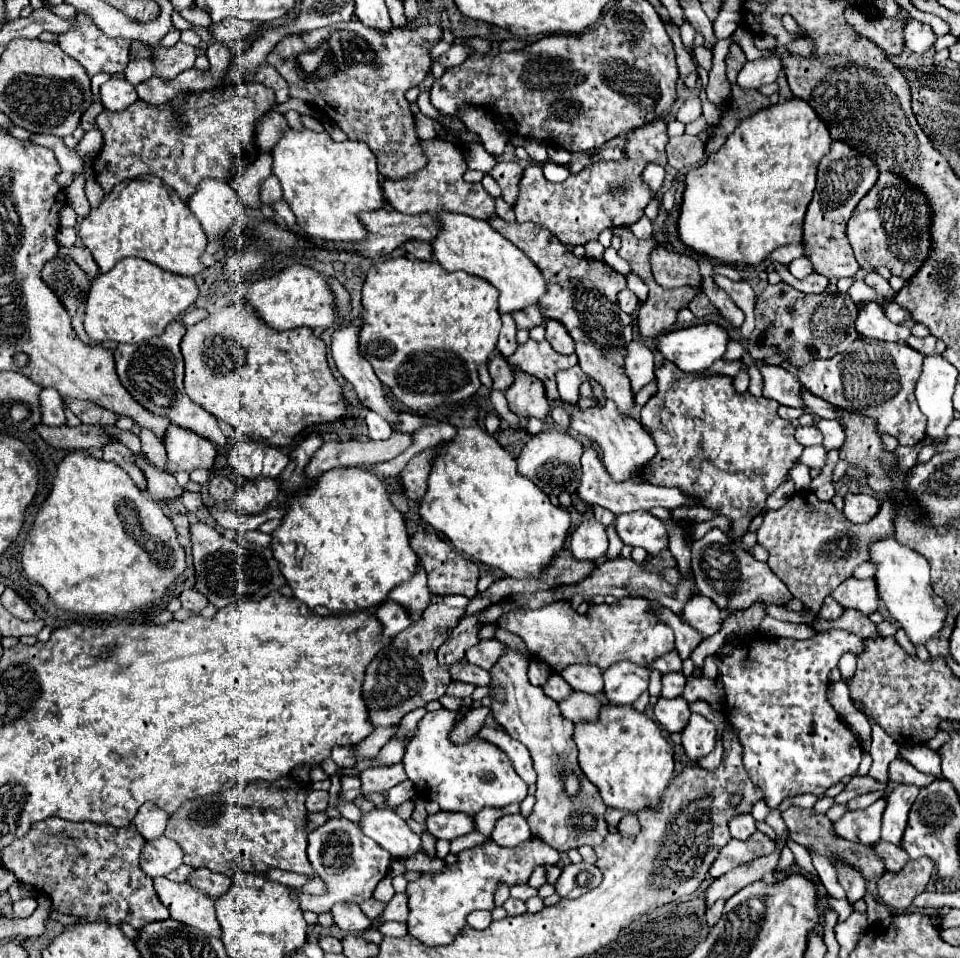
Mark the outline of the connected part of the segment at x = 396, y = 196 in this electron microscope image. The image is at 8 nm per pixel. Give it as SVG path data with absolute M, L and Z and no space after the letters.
M433 137L429 141L419 141L427 165L423 171L413 173L411 177L405 177L403 181L387 181L383 179L381 187L385 193L385 199L393 209L401 213L465 213L477 219L487 219L495 215L495 201L485 191L481 183L465 183L463 173L467 171L463 147L445 141L441 137Z

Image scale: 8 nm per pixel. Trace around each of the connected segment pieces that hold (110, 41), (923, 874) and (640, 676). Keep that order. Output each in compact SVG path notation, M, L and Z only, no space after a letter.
M77 13L75 25L73 25L67 33L61 33L57 41L59 41L59 47L61 47L69 57L77 59L77 61L85 67L87 75L95 75L95 73L101 73L101 71L115 75L115 73L121 73L121 71L127 67L127 63L129 63L131 41L121 39L121 37L119 37L119 39L107 37L107 35L91 21L91 17L87 17L87 13Z
M927 857L909 861L899 873L885 871L885 875L877 883L881 901L893 911L905 911L911 905L911 901L925 891L931 873L933 861Z
M619 661L603 673L603 695L607 703L631 705L649 685L649 669L633 665L629 661Z

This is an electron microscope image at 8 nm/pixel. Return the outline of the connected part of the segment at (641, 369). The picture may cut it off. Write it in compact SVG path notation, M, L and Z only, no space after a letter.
M633 341L627 347L625 373L631 379L631 389L635 393L639 389L643 389L647 383L651 383L655 379L655 375L653 375L653 353L645 345Z

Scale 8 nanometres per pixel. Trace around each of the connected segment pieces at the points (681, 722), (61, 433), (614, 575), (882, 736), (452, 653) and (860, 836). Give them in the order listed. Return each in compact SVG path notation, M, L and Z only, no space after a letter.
M659 697L657 699L657 705L653 707L653 713L655 713L655 719L669 731L669 733L681 733L683 727L687 725L689 721L689 703L683 699L683 697L673 697L673 699L667 699L667 697Z
M39 423L35 431L57 449L101 449L111 437L99 425L77 425L77 427L49 427Z
M617 557L617 559L611 559L611 561L605 561L601 563L587 579L575 583L575 585L569 585L569 587L563 587L563 593L561 593L561 599L565 597L575 597L575 595L581 595L581 597L593 597L593 595L601 595L601 597L607 597L607 595L613 595L615 599L621 599L625 595L631 595L631 597L647 597L663 607L669 607L673 613L681 615L681 611L685 606L685 603L689 601L691 593L699 593L697 591L697 585L695 585L695 575L693 571L687 571L685 575L681 575L679 579L679 585L671 585L669 581L665 581L659 573L651 573L647 569L643 569L641 563L635 563L631 557Z
M871 723L871 730L872 742L869 752L872 764L869 775L879 783L887 783L889 781L887 765L898 756L899 745L892 737L887 737L887 733L879 725Z
M475 613L471 617L463 617L459 621L459 625L453 629L451 637L443 643L443 647L437 649L439 665L451 667L451 665L461 663L461 659L465 657L465 651L479 643L479 639L477 639L477 631L479 631L477 617L479 617L479 613Z
M885 797L869 805L867 809L847 811L837 823L835 831L837 835L849 839L849 841L861 841L865 845L873 845L879 841L879 829L881 829L881 815L887 807Z

